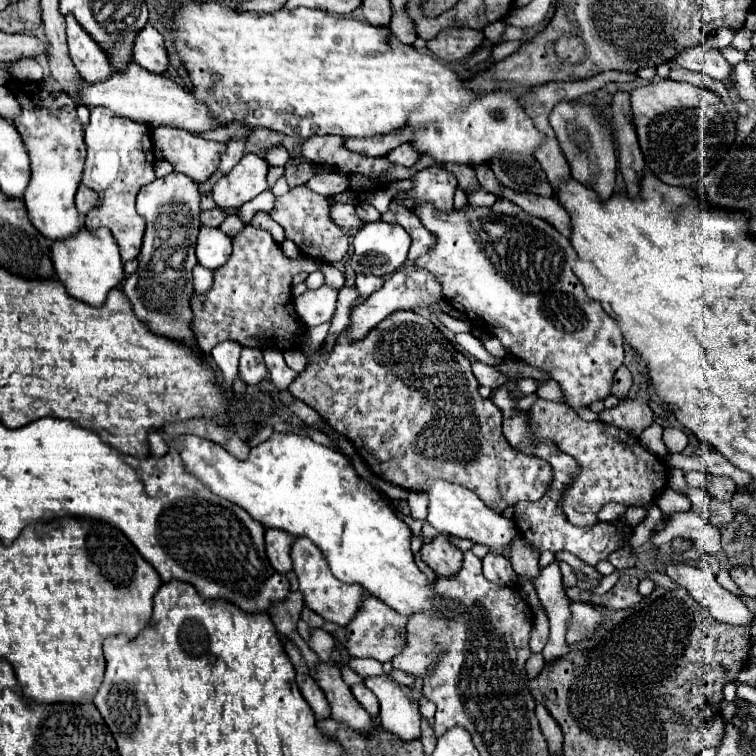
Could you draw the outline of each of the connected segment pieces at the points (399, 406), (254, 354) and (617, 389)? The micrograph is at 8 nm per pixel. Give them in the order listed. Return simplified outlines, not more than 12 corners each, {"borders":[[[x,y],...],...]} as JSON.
{"borders":[[[428,318],[342,330],[288,390],[378,478],[502,514],[552,466],[508,444]],[[242,348],[240,376],[258,384],[268,376],[262,350]],[[622,366],[612,384],[612,394],[626,398],[632,388],[632,376]]]}

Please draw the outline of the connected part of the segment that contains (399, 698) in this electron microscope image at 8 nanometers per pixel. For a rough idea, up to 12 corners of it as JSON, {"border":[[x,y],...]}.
{"border":[[388,674],[366,678],[380,724],[402,740],[420,738],[420,708]]}

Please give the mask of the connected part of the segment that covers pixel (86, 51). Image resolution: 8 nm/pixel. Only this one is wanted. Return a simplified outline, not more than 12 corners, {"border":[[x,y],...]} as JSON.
{"border":[[66,16],[70,58],[88,84],[110,76],[108,56]]}

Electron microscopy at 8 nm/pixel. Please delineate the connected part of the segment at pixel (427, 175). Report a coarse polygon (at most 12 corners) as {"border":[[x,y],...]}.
{"border":[[432,166],[412,178],[412,200],[452,210],[458,182]]}

